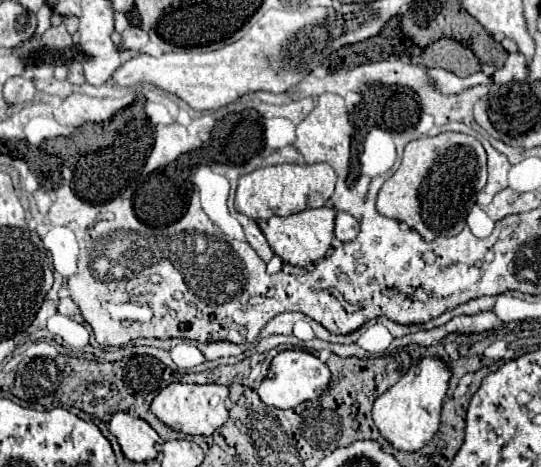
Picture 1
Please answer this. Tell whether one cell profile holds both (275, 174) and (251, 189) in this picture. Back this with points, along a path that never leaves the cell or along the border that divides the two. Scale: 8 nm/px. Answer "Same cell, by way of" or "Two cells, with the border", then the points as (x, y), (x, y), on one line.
Same cell, by way of (262, 185)

